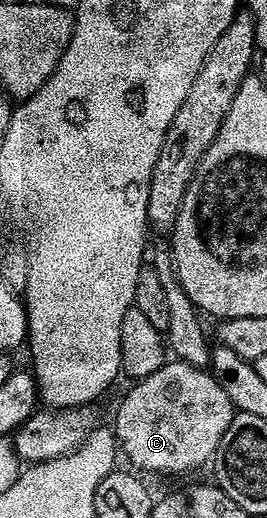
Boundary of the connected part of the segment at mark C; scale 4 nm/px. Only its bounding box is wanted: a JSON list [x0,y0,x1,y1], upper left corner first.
[114,361,238,475]

